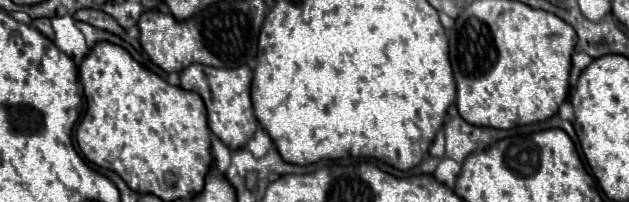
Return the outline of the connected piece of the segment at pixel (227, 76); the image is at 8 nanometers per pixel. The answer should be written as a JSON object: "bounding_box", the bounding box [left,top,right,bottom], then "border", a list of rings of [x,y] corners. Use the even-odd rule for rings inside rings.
{"bounding_box":[180,64,258,150],"border":[[[192,64],[180,72],[180,86],[184,90],[200,94],[208,110],[208,126],[210,130],[230,148],[238,150],[250,142],[258,128],[258,120],[254,118],[252,100],[250,100],[250,82],[252,70],[248,66],[238,68],[212,68],[202,64]]]}

